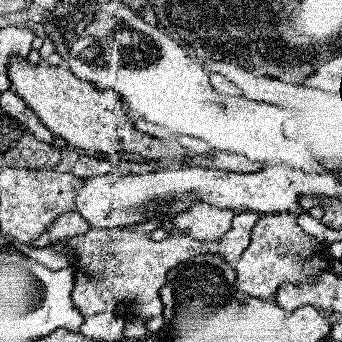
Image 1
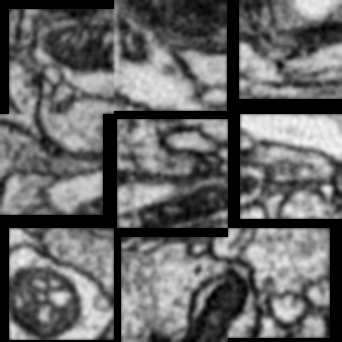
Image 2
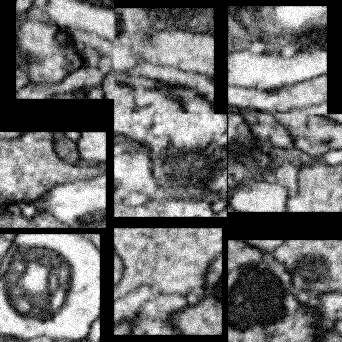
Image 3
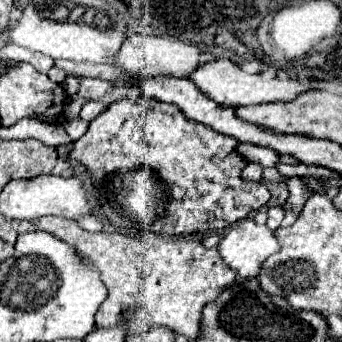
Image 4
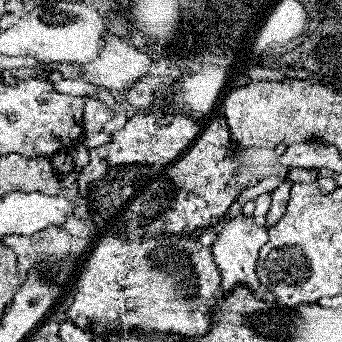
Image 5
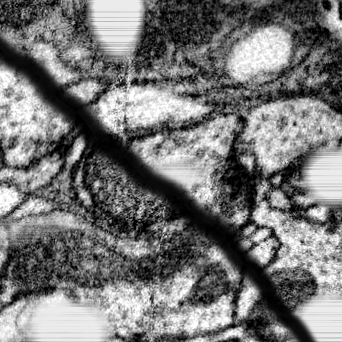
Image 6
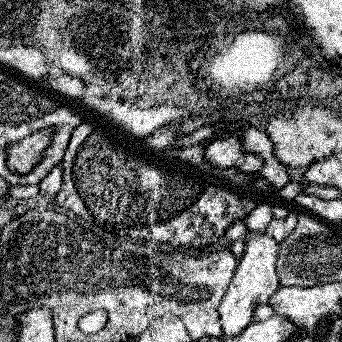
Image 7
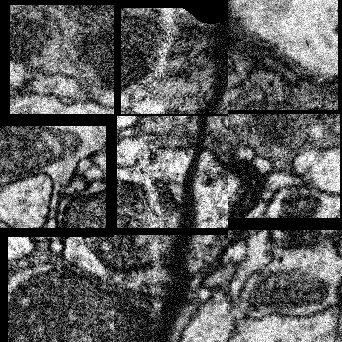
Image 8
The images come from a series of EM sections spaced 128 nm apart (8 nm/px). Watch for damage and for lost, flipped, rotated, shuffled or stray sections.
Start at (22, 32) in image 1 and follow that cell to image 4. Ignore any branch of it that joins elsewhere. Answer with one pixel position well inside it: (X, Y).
(21, 91)

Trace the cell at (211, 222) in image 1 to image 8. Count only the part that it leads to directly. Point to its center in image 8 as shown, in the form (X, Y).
(203, 338)

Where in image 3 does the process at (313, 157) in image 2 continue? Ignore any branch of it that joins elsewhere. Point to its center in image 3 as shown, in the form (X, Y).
(282, 137)

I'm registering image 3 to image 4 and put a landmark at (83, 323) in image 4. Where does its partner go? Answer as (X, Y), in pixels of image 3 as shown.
(88, 317)

